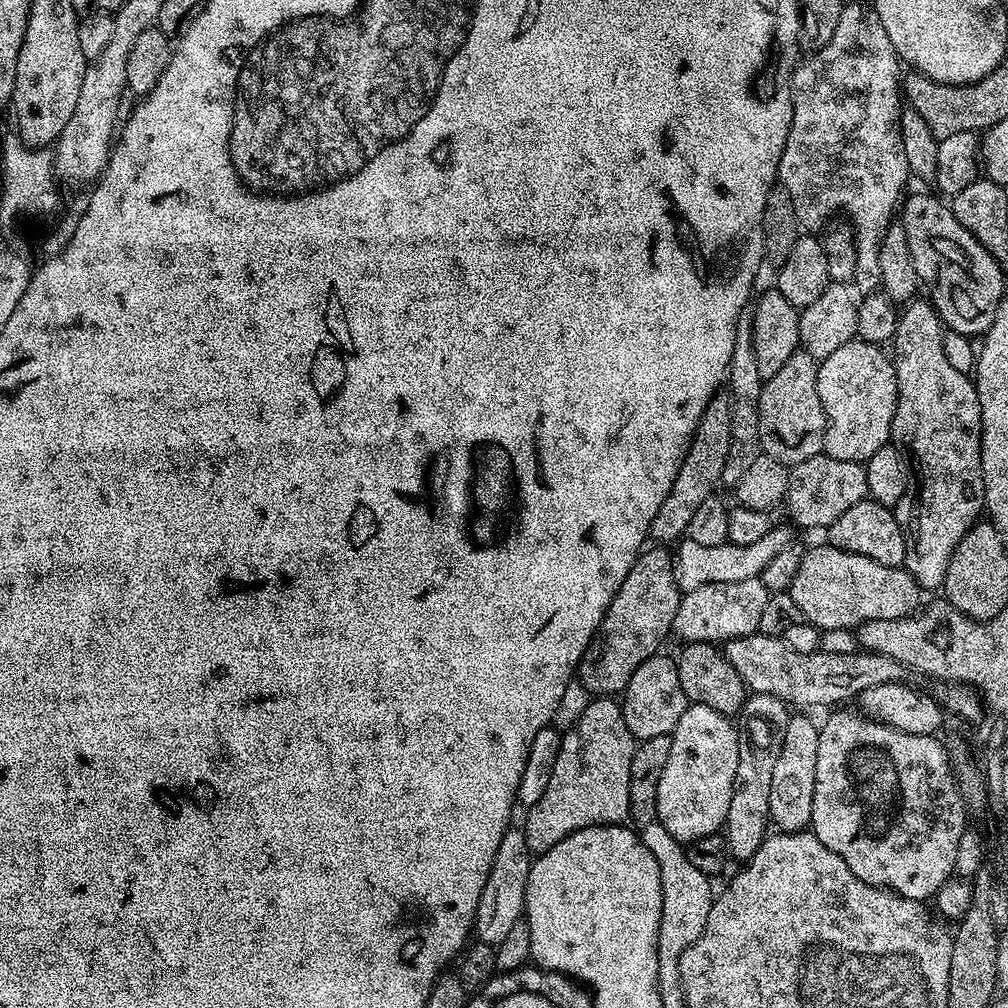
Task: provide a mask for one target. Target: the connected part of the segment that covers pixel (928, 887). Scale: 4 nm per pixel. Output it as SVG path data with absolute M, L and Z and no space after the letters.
M859 711L856 712L836 712L825 724L819 725L818 766L814 778L814 810L810 831L818 838L818 842L822 842L822 846L826 846L826 850L838 854L862 882L875 888L887 888L911 900L931 901L953 875L956 863L952 861L952 856L932 856L932 820L936 820L936 816L932 816L932 760L920 760L920 752L924 752L924 736L894 730L888 724L881 724L879 720L865 718Z

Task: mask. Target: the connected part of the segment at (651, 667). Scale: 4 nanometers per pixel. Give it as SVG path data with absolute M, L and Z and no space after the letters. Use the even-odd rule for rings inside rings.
M657 654L646 658L630 678L622 693L622 707L626 726L637 741L667 736L678 726L678 718L689 706L689 699L682 690L678 678L678 666L673 657ZM624 699L624 700L623 700Z

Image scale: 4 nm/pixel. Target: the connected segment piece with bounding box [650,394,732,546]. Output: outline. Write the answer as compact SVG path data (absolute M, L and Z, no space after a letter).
M724 394L713 396L710 403L704 407L704 413L694 430L692 440L688 443L686 454L680 459L678 474L674 478L674 484L670 486L670 494L666 494L652 523L650 536L657 545L668 546L671 545L671 540L679 541L687 533L690 518L694 518L698 506L702 506L702 502L706 502L706 498L710 498L717 491L722 466L728 457L730 446L731 409L731 399Z

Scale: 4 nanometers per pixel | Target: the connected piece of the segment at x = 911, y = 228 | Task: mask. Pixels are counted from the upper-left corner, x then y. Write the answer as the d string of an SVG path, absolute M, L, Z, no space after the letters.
M924 192L914 193L905 202L904 213L898 216L899 223L906 230L914 270L921 285L925 289L928 287L927 299L936 307L945 329L969 338L983 337L994 322L1006 290L1001 261L994 259L980 245L978 238L974 238L958 218L954 218L951 207L943 199L932 196Z

